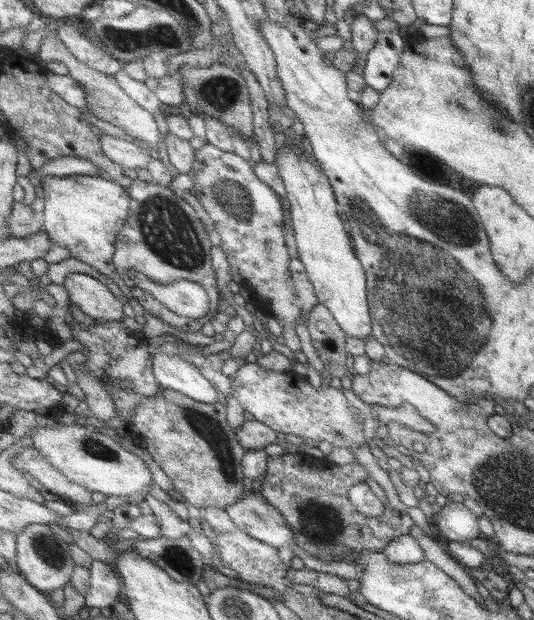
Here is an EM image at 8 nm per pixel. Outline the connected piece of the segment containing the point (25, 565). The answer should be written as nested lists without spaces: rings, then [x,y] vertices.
[[[33,524],[18,535],[19,546],[16,560],[20,572],[32,585],[43,592],[51,593],[66,587],[71,582],[77,563],[68,541],[64,541],[52,527],[45,524]]]

